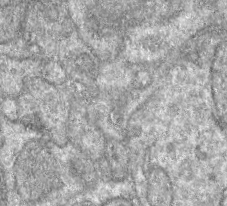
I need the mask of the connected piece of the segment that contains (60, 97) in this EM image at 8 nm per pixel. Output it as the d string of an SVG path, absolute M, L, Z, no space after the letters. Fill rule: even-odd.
M36 77L26 85L22 93L16 98L18 121L45 132L56 145L64 146L69 142L67 122L71 103L77 95L80 95L80 90L79 85L70 82L64 86L55 86L42 77Z

